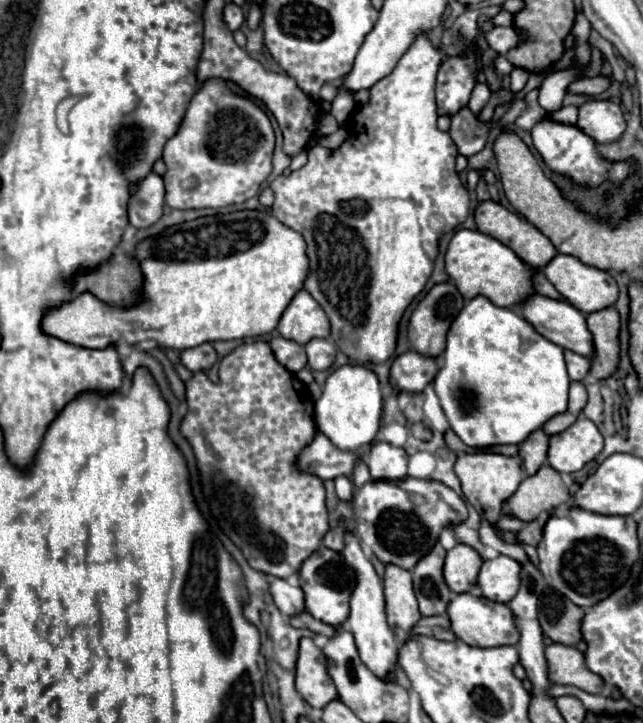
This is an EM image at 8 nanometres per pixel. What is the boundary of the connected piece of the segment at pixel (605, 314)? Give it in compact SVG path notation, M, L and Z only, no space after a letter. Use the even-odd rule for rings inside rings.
M605 308L587 316L587 326L595 340L595 358L591 360L591 376L603 380L609 378L619 366L619 312L617 308Z

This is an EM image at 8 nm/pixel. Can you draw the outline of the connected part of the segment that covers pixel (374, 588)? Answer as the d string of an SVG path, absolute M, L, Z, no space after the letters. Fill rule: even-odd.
M353 532L345 534L345 550L341 552L347 560L347 564L357 572L357 588L353 590L351 596L351 614L349 614L349 632L355 636L361 660L365 662L365 666L379 676L381 680L385 680L389 674L399 676L401 668L399 668L399 644L395 640L395 634L391 632L387 618L385 618L385 600L383 600L383 586L379 582L379 576L375 574L371 562L365 558L359 540Z

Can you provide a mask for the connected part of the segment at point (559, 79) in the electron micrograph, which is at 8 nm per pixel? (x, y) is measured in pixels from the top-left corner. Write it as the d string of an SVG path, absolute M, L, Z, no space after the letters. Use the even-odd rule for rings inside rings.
M563 70L563 72L551 72L539 86L539 106L551 114L563 106L563 96L567 92L567 86L577 78L579 70Z

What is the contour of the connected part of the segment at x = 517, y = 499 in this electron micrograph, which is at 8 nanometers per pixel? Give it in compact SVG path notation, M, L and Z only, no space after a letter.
M541 466L541 472L537 472L537 476L525 478L517 492L505 501L502 513L521 522L531 522L541 512L569 502L569 498L571 494L561 480L561 474L551 466Z

